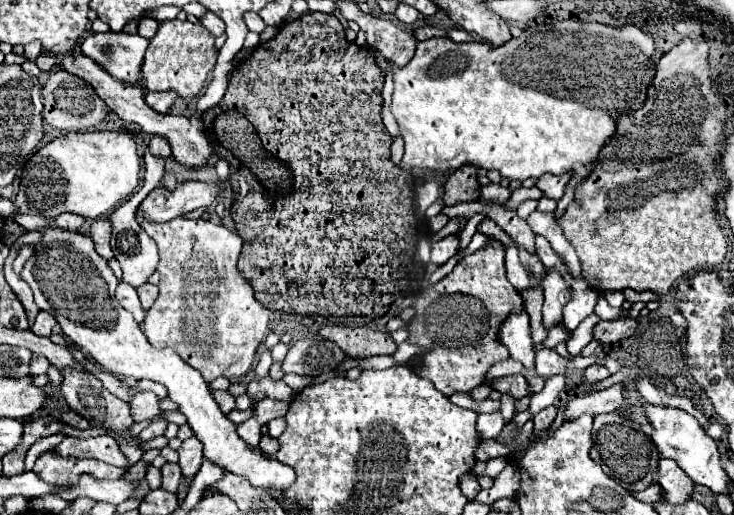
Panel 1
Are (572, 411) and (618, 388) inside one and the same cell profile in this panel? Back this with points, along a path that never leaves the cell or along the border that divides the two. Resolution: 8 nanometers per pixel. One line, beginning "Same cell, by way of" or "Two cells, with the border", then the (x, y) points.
Same cell, by way of (595, 402)

